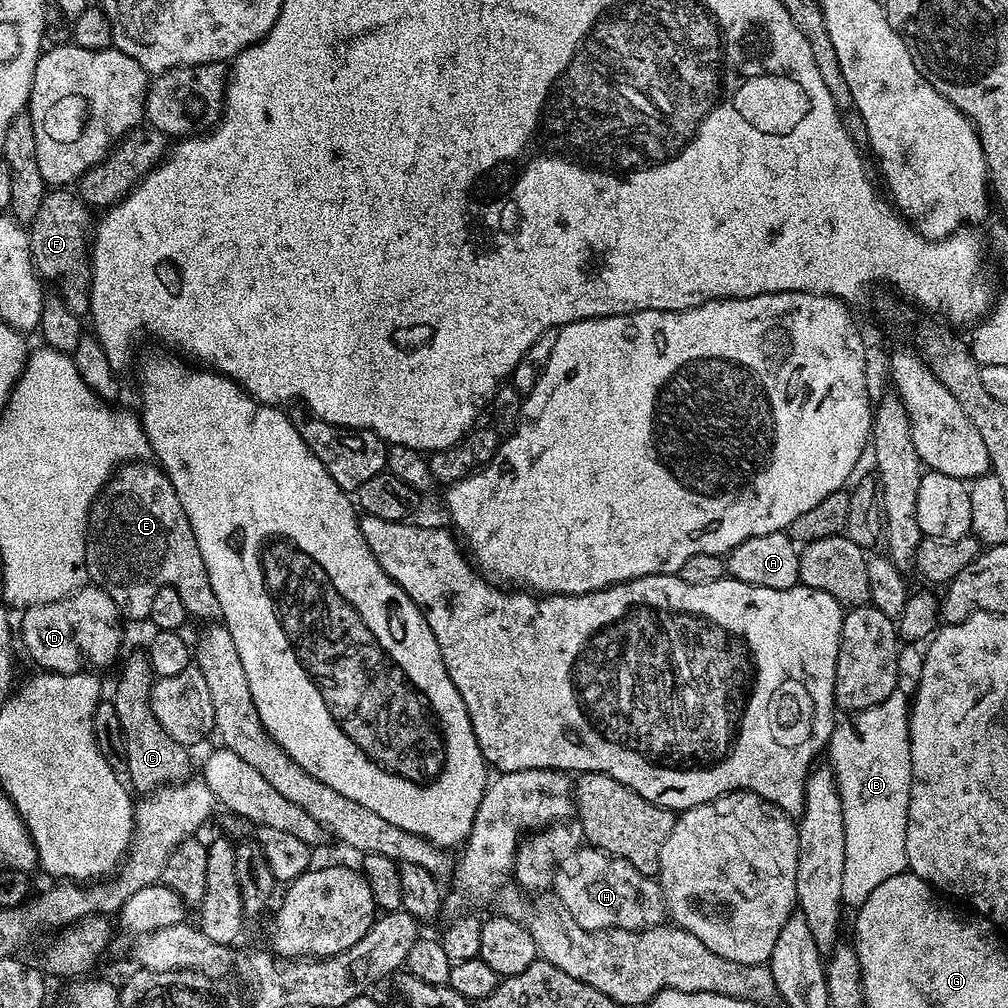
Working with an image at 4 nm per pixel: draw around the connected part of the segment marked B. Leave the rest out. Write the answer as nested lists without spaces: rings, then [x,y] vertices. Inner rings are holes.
[[[897,690],[890,694],[890,698],[886,698],[882,702],[878,702],[878,706],[867,708],[861,712],[851,713],[848,720],[841,719],[837,723],[836,729],[832,732],[832,737],[828,739],[826,756],[829,756],[830,767],[836,774],[836,786],[840,791],[840,801],[842,802],[842,822],[846,830],[846,868],[842,874],[842,898],[845,905],[849,909],[859,910],[866,898],[878,886],[882,886],[882,882],[886,882],[886,878],[894,878],[894,874],[902,874],[908,871],[908,859],[906,858],[906,826],[908,825],[908,807],[910,806],[910,786],[912,785],[912,759],[910,758],[910,741],[908,740],[908,717],[910,715],[910,696]]]

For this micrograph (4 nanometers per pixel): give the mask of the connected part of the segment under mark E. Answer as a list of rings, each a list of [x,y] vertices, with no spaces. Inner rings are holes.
[[[128,462],[117,467],[112,479],[92,501],[86,535],[89,539],[86,546],[89,581],[95,587],[103,588],[106,594],[110,594],[110,598],[114,598],[121,617],[147,621],[150,602],[154,602],[158,586],[178,590],[189,617],[205,616],[205,621],[208,622],[219,617],[218,598],[214,598],[214,590],[206,574],[206,562],[202,562],[202,554],[198,551],[198,542],[194,542],[190,518],[186,518],[186,510],[182,510],[182,502],[178,502],[178,494],[168,481],[168,476],[155,463]]]

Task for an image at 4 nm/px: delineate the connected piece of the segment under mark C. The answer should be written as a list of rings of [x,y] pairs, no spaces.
[[[143,651],[136,652],[124,664],[124,669],[120,672],[120,681],[116,684],[116,696],[111,697],[114,710],[117,711],[118,722],[124,731],[124,740],[126,748],[126,758],[128,759],[127,779],[132,779],[131,787],[137,788],[137,793],[147,794],[155,789],[165,786],[171,786],[181,783],[193,775],[192,760],[188,757],[189,749],[183,744],[174,742],[174,738],[170,738],[170,734],[166,734],[166,730],[162,730],[162,726],[158,722],[158,718],[154,718],[154,710],[152,709],[152,685],[154,683],[154,673],[147,655]]]

